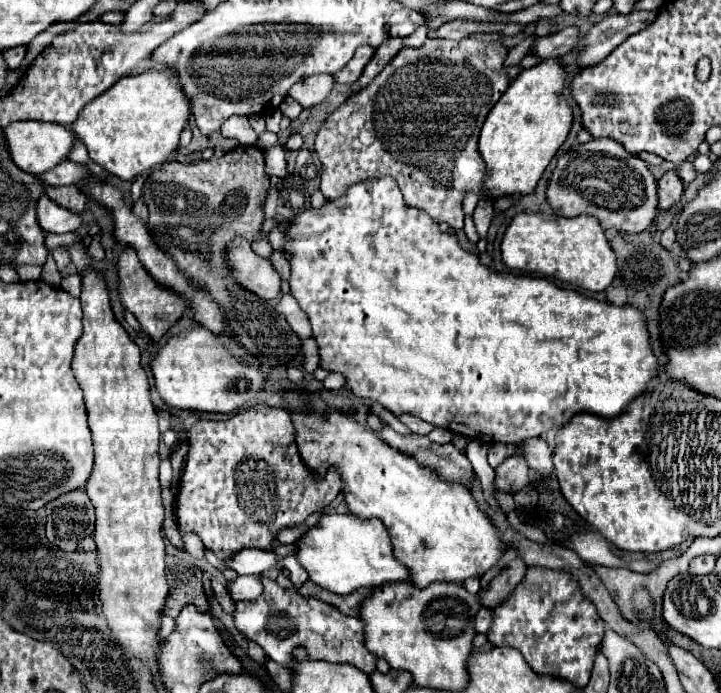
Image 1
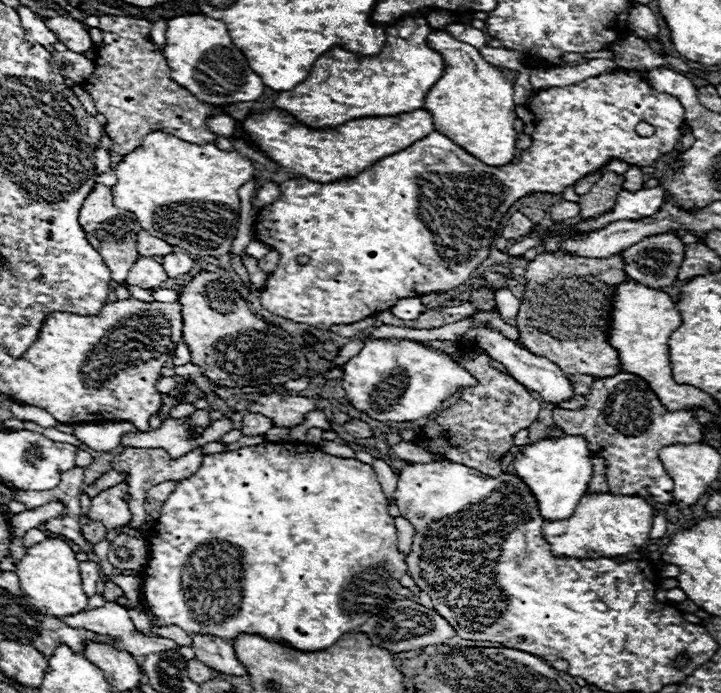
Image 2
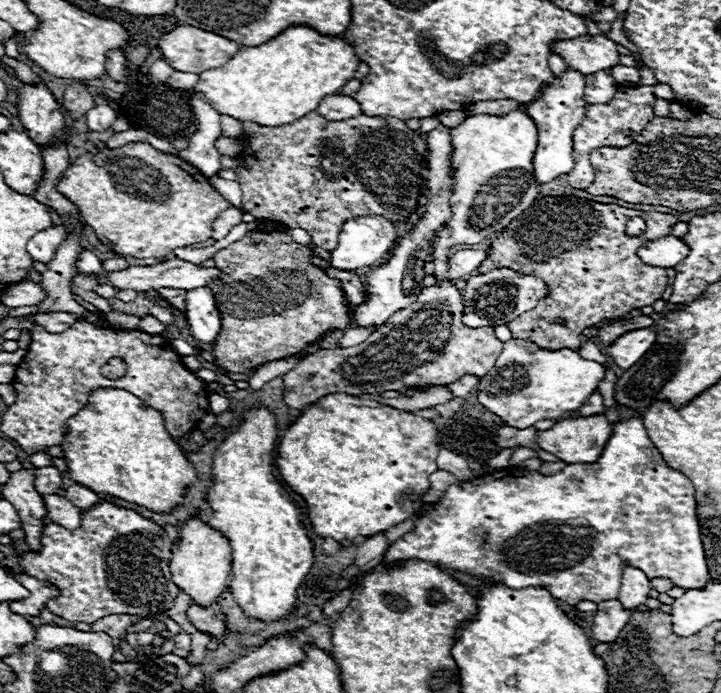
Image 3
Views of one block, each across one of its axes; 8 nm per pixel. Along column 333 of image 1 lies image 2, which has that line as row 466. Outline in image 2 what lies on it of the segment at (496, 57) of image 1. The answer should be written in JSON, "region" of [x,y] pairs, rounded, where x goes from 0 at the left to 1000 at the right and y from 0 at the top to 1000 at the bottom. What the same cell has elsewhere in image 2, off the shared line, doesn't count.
{"region":[[[172,646],[172,652],[166,658],[161,658],[161,664],[155,667],[155,675],[161,675],[161,681],[169,681],[175,690],[172,696],[180,701],[180,707],[178,707],[178,713],[180,713],[178,730],[183,736],[183,756],[180,759],[194,759],[197,753],[202,753],[205,742],[200,736],[200,719],[211,701],[230,696],[230,693],[255,693],[255,690],[266,687],[275,678],[275,672],[280,670],[280,661],[283,658],[280,658],[277,646],[250,658],[244,664],[236,661],[233,652],[225,646],[202,646],[202,652],[194,646]]]}

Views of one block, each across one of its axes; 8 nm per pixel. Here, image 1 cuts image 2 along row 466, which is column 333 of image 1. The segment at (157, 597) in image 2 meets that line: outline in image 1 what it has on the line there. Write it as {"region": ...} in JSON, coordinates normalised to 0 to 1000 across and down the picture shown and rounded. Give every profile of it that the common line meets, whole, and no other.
{"region":[[[541,254],[513,257],[497,266],[488,266],[466,289],[455,289],[447,300],[419,303],[411,315],[399,317],[399,326],[391,332],[397,341],[394,369],[402,378],[402,424],[413,433],[419,450],[427,456],[433,470],[433,488],[441,496],[444,531],[455,537],[472,537],[480,545],[480,560],[497,571],[530,583],[544,597],[569,595],[588,609],[619,618],[630,626],[641,626],[657,635],[713,641],[738,629],[749,629],[768,615],[782,615],[802,595],[824,595],[829,600],[846,603],[857,600],[874,577],[888,571],[896,563],[896,554],[910,543],[913,522],[904,514],[899,476],[890,450],[874,442],[849,442],[832,433],[813,430],[796,418],[782,418],[768,413],[755,401],[693,395],[663,378],[663,369],[646,364],[632,338],[613,335],[591,306],[571,300],[560,291],[552,266]]]}

